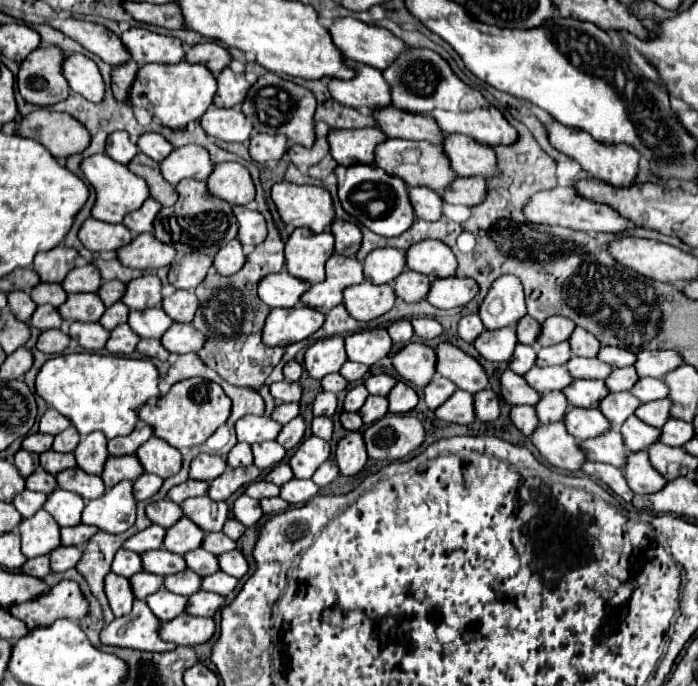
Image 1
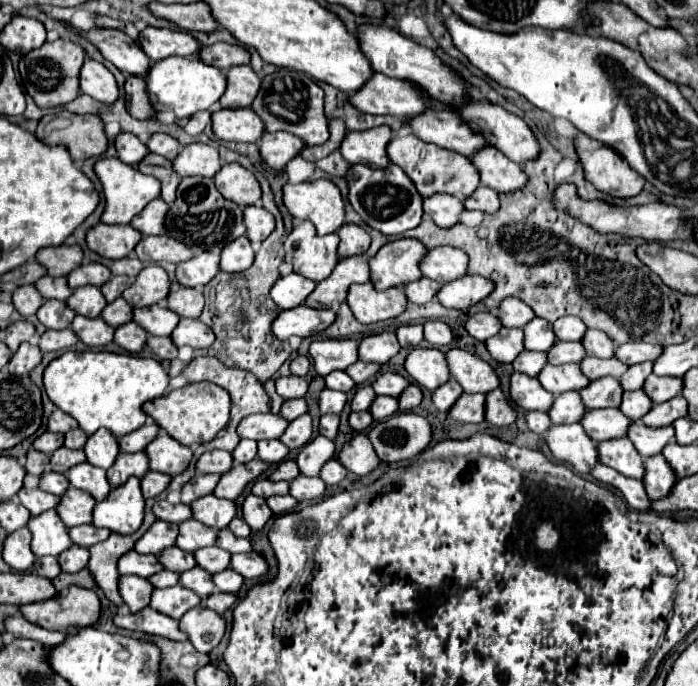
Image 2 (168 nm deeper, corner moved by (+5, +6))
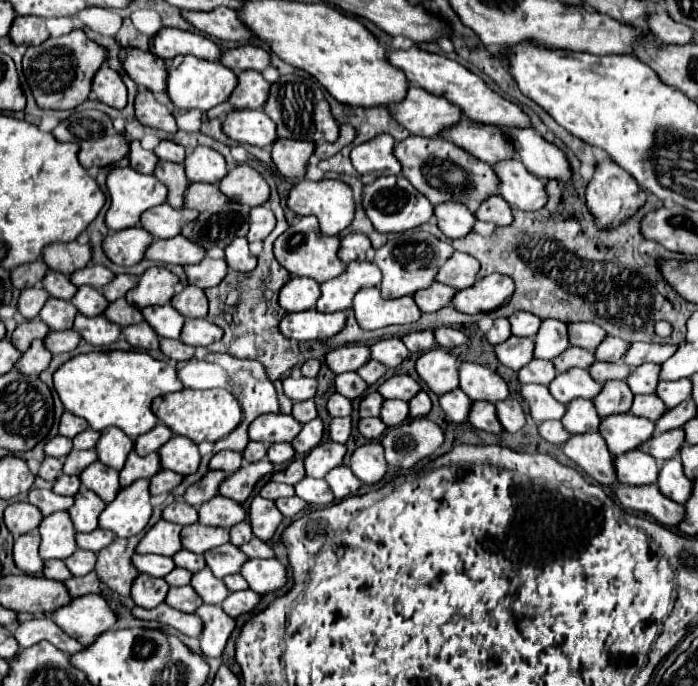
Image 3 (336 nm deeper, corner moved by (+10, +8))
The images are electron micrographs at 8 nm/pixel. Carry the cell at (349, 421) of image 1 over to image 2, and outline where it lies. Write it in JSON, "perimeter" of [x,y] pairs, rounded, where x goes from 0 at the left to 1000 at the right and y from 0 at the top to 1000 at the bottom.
{"perimeter":[[[517,599],[517,602],[503,602],[500,605],[500,620],[509,625],[509,628],[523,628],[529,620],[534,617],[534,608],[529,599]]]}

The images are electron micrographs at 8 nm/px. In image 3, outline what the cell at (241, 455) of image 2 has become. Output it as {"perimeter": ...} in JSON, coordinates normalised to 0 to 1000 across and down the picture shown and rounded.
{"perimeter":[[[358,643],[355,652],[352,652],[352,657],[350,657],[347,663],[350,663],[350,672],[352,672],[352,675],[367,675],[370,669],[378,669],[378,666],[381,666],[381,657],[384,657],[384,649]]]}

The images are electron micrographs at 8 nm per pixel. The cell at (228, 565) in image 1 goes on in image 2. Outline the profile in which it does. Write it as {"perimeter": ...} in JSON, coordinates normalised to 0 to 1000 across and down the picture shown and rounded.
{"perimeter":[[[340,806],[331,809],[331,829],[345,835],[351,844],[365,844],[383,835],[383,821],[368,806]]]}

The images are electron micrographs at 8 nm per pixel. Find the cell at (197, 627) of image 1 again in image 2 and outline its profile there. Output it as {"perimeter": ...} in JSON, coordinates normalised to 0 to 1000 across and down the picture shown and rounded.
{"perimeter":[[[294,885],[271,888],[259,902],[259,920],[268,923],[268,931],[288,952],[299,952],[322,923],[322,902]]]}

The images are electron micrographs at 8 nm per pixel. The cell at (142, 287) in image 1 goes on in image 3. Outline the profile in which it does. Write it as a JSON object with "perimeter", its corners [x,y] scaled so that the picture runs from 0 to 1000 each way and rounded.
{"perimeter":[[[218,389],[201,404],[198,418],[183,424],[181,436],[186,445],[195,445],[198,450],[244,442],[255,410],[258,410],[255,401],[249,401],[238,389]]]}

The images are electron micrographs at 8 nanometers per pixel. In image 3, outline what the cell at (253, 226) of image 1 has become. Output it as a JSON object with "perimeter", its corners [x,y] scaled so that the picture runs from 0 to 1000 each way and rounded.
{"perimeter":[[[372,299],[364,302],[358,308],[358,340],[355,340],[355,351],[378,351],[390,334],[395,328],[395,316],[390,310],[390,305],[384,299]]]}

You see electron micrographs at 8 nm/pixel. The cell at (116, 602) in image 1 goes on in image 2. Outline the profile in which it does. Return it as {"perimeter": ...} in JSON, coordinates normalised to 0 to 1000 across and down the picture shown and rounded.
{"perimeter":[[[173,838],[170,862],[173,862],[173,873],[185,885],[185,891],[196,894],[213,882],[219,853],[211,844],[202,844],[193,838]]]}

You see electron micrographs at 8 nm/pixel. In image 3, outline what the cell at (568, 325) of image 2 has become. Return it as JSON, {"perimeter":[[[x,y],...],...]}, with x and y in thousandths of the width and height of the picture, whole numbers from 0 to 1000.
{"perimeter":[[[819,471],[814,474],[814,485],[817,485],[817,500],[842,512],[851,512],[854,503],[860,503],[860,497],[865,497],[868,485],[865,480],[860,480],[860,474],[851,471]]]}

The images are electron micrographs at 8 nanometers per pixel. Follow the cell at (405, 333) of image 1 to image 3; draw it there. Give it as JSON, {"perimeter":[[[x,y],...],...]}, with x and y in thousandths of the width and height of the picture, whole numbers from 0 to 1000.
{"perimeter":[[[593,483],[593,485],[585,485],[576,491],[579,503],[585,506],[587,515],[599,515],[599,512],[613,512],[625,503],[625,494],[622,494],[622,485],[619,483]]]}

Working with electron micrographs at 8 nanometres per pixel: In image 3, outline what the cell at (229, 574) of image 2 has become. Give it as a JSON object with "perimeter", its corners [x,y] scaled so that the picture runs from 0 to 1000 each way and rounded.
{"perimeter":[[[327,838],[327,841],[321,841],[321,850],[324,850],[324,856],[330,862],[350,862],[350,859],[355,859],[355,850],[350,847],[347,838]]]}

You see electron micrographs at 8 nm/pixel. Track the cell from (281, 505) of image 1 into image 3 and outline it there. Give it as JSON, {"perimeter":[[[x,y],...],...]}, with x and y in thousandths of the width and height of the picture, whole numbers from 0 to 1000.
{"perimeter":[[[413,724],[413,727],[398,727],[395,739],[401,742],[407,754],[421,754],[424,748],[430,748],[438,739],[438,730],[433,730],[430,724]]]}

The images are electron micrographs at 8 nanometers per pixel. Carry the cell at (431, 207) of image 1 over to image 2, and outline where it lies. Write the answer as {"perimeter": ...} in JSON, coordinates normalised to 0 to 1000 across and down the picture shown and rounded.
{"perimeter":[[[617,284],[615,290],[606,287],[606,308],[612,316],[617,316],[629,331],[646,331],[652,325],[658,325],[658,310],[663,308],[663,293],[649,287],[649,284]]]}

